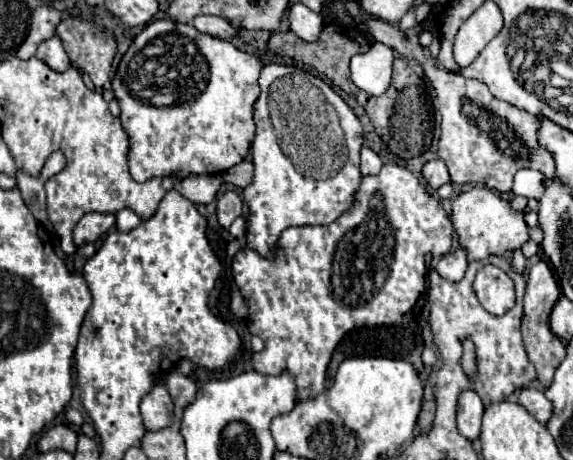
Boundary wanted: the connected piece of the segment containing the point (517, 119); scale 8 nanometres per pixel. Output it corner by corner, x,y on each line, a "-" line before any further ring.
362,19
362,25
364,29
372,35
374,41
380,41
388,47
392,47
394,51
398,51
402,57
406,59
416,59
422,67
424,67
424,73
428,75
428,83
432,83
436,91
436,101
434,107
439,115
441,115
441,135
440,143
438,143
438,157
446,163
448,171
450,171
450,177
452,177
452,183
454,185
470,185
470,183
476,183
476,185
482,185
482,187
488,187
492,191
498,191
498,193
508,193
512,189
512,177
518,169
524,169
524,167
530,167
530,169
536,169
540,171
542,175
546,177
552,177
554,175
554,161
552,161
552,155
538,145
536,141
536,121
538,117
536,115
530,115
522,109
516,109
496,97
490,95
488,87
480,81
474,81
474,79
466,79
458,73
446,73
446,71
440,71
432,65
430,61
430,53
428,49
424,49
422,45
412,45
404,33
400,29
396,29
394,25
382,21
382,19

